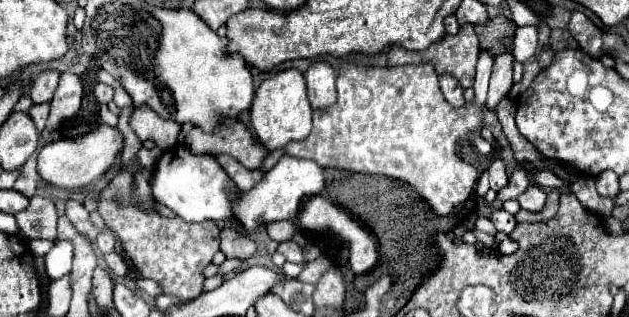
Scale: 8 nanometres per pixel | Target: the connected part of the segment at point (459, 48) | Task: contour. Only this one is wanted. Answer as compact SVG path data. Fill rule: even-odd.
M468 23L468 25L462 25L456 35L444 37L442 41L430 45L430 47L424 49L424 51L406 51L406 49L402 49L400 45L394 45L394 47L388 51L388 67L412 65L412 63L432 63L438 75L448 73L448 75L456 77L464 89L468 89L468 87L472 87L472 83L474 83L474 71L476 71L478 55L480 55L478 37L476 37L476 33L474 33L474 25Z

